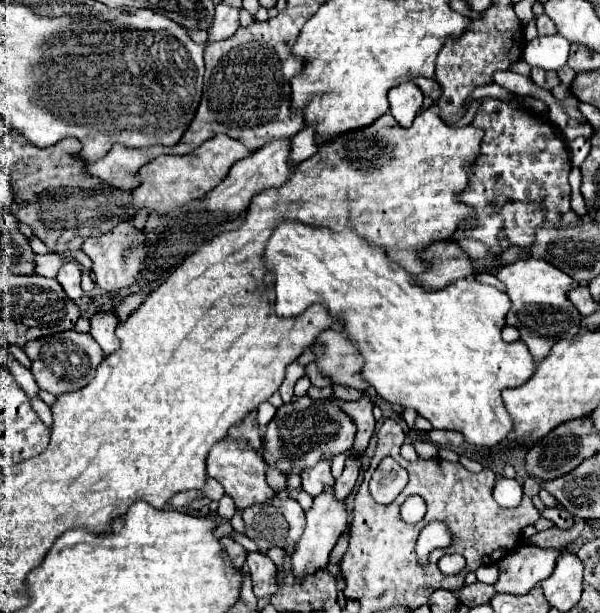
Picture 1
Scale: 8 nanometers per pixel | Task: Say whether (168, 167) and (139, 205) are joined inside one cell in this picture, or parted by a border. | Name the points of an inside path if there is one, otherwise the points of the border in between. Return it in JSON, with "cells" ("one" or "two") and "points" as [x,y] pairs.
{"cells":"one","points":[[150,185]]}

